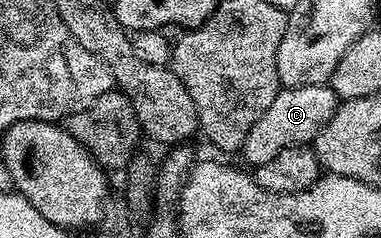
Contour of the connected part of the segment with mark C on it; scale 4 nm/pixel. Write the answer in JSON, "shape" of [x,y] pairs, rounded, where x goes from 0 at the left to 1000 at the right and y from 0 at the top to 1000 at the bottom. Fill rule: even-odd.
{"shape":[[[861,353],[787,357],[772,374],[740,370],[722,399],[711,450],[690,466],[690,500],[648,550],[648,584],[633,609],[630,655],[643,655],[643,676],[656,702],[672,702],[690,685],[711,685],[732,634],[743,634],[766,609],[801,609],[819,597],[840,559],[843,538],[879,483],[890,437],[885,391]]]}

